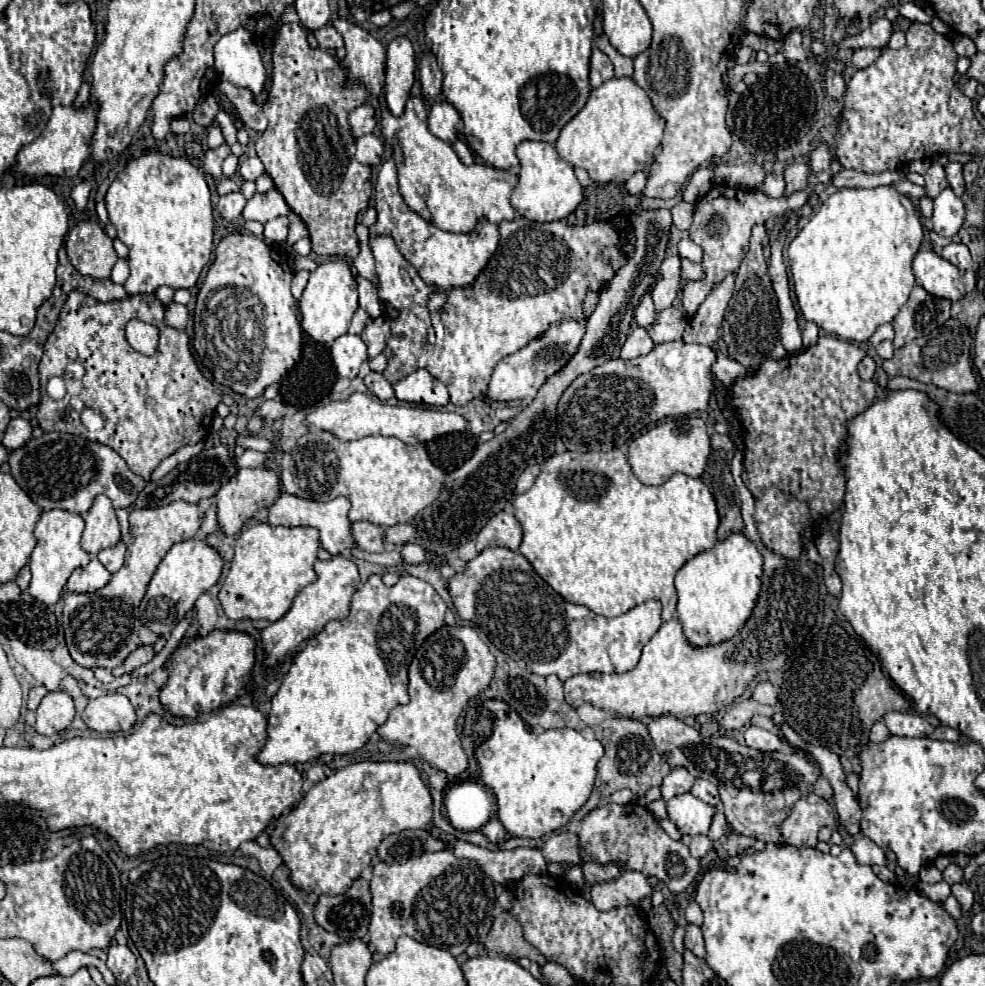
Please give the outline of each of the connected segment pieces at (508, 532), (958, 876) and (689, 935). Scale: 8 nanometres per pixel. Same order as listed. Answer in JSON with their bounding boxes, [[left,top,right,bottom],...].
[[476,512,522,550],[942,864,964,886],[684,924,706,958]]

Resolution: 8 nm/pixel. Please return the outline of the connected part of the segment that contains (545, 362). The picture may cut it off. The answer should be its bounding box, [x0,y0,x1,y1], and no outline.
[488,320,584,404]

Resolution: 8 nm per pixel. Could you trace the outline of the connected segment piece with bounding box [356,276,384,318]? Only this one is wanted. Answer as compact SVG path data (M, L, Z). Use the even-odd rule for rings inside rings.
M356 276L356 284L358 284L358 294L360 294L360 306L372 316L372 318L380 318L382 316L382 304L380 304L380 298L378 298L378 292L376 292L376 286L362 278L362 276Z

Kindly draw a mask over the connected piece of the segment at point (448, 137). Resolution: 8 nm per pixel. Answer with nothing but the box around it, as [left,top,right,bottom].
[428,100,460,142]

